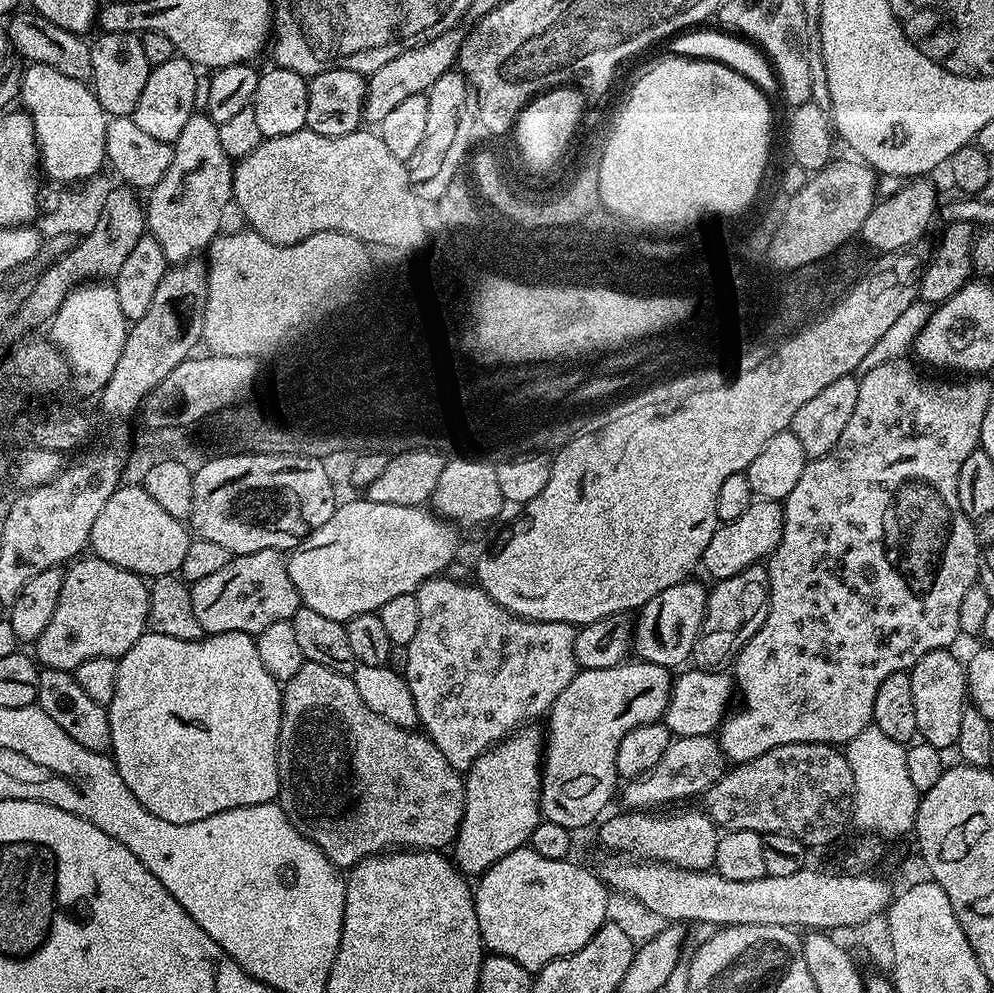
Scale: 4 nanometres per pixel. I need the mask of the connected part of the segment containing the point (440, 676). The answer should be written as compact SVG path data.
M433 578L420 585L414 595L418 602L418 631L406 645L408 661L402 675L414 698L416 718L429 740L446 754L446 762L457 770L467 770L493 744L527 725L535 716L543 717L558 694L570 686L578 665L574 658L577 625L566 622L524 620L506 611L483 588L459 584L456 580Z

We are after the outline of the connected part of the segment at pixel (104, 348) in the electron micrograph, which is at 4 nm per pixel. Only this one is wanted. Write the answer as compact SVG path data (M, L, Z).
M85 281L72 288L49 323L51 343L59 348L65 363L84 396L99 395L113 376L128 337L128 321L122 314L115 285L105 281Z

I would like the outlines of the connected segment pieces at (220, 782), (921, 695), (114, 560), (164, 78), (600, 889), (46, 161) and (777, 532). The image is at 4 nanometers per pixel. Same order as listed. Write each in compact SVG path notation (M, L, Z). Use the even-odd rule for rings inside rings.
M145 631L144 635L126 650L126 654L116 660L116 681L114 682L114 698L106 706L108 709L108 729L112 739L110 755L116 764L118 774L122 774L122 782L126 782L130 794L150 810L150 814L158 814L166 822L189 824L202 822L202 818L210 818L210 814L222 814L222 810L234 810L238 806L258 806L271 804L280 795L280 779L278 778L278 742L280 741L280 702L282 688L270 674L266 674L266 666L262 666L262 658L258 658L258 646L255 639L246 632L218 632L205 635L198 640L183 640L166 634Z
M946 648L930 650L930 654L922 654L922 658L918 658L916 665L910 669L910 687L914 693L914 715L918 717L916 730L919 739L941 750L955 749L962 726L962 714L969 699L966 668L954 653Z
M121 486L108 499L106 506L102 506L88 542L99 560L110 562L122 570L137 572L145 578L155 578L179 573L190 543L190 532L188 536L187 531L185 521L166 514L166 510L146 494L143 486Z
M179 54L172 56L170 62L162 62L162 66L152 68L146 78L146 87L138 98L138 106L131 114L132 120L138 122L138 127L145 134L150 134L150 138L170 145L175 144L178 134L182 134L186 122L190 122L190 118L198 108L196 75L198 75L196 65Z
M525 846L506 854L506 858L494 862L484 871L475 885L474 899L480 938L489 953L510 958L526 969L539 970L551 960L574 954L586 946L590 938L594 938L594 934L609 919L610 892L593 869L591 872L580 864L572 863L571 859L542 858L542 854Z
M45 64L27 65L28 69L18 76L20 82L20 95L18 97L23 111L34 122L36 145L40 147L42 168L48 171L48 176L60 186L72 186L77 182L85 182L91 176L99 173L106 164L106 126L110 119L108 113L102 110L95 92L83 80L66 78L66 74L54 70L54 66Z
M753 499L751 506L739 518L721 523L714 538L710 538L700 564L712 575L713 581L725 580L750 566L767 561L772 551L782 542L784 505L779 500Z

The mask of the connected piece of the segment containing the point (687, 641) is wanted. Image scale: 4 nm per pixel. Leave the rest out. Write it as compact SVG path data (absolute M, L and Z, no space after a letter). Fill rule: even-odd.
M689 578L683 584L670 586L670 590L662 590L656 599L646 602L639 609L637 616L640 617L634 620L634 652L640 655L637 657L643 663L657 664L669 670L679 669L689 663L692 647L696 645L704 621L709 593L707 587L703 588L694 581Z

